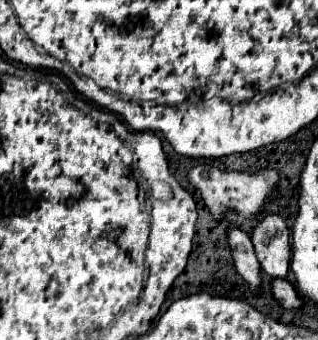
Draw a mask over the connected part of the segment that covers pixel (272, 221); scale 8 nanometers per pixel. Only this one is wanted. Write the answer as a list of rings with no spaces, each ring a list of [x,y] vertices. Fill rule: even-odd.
[[[268,214],[252,232],[252,244],[262,270],[272,278],[288,278],[290,270],[290,240],[286,222],[280,216]]]

